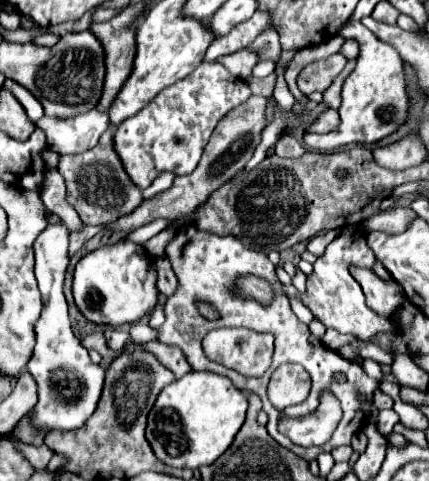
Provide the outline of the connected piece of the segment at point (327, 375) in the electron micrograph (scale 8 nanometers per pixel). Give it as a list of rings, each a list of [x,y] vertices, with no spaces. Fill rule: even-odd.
[[[195,226],[183,228],[177,238],[167,246],[167,258],[171,260],[171,266],[179,278],[179,290],[167,298],[165,304],[165,324],[159,330],[159,340],[165,344],[175,344],[179,346],[185,356],[187,362],[191,364],[193,370],[209,370],[215,374],[223,374],[227,376],[239,390],[251,390],[251,392],[259,392],[261,400],[263,400],[263,410],[269,414],[269,422],[267,422],[267,430],[271,434],[273,440],[277,440],[283,448],[291,450],[293,454],[297,454],[303,460],[315,460],[317,454],[321,452],[331,452],[335,446],[341,444],[349,444],[353,434],[357,434],[357,430],[361,428],[361,400],[371,400],[373,390],[379,386],[377,380],[369,378],[361,366],[345,360],[343,356],[339,356],[333,350],[327,350],[325,346],[321,346],[319,340],[315,340],[309,332],[309,326],[303,324],[291,310],[287,296],[283,294],[283,284],[279,282],[277,274],[275,274],[275,266],[269,262],[265,252],[251,252],[249,248],[243,248],[243,244],[239,244],[239,240],[235,240],[233,236],[215,236],[215,234],[207,234],[197,230]],[[239,276],[257,276],[269,282],[273,298],[271,304],[263,306],[259,300],[255,300],[253,296],[241,296],[239,288],[237,288],[237,280]],[[195,300],[207,300],[211,302],[219,312],[221,318],[215,322],[205,320],[197,308],[195,308]],[[223,326],[247,326],[253,330],[261,330],[261,332],[271,332],[275,336],[275,354],[273,354],[273,364],[267,370],[267,374],[263,374],[261,378],[247,378],[235,370],[229,370],[221,364],[211,362],[203,348],[201,348],[201,340],[203,336],[211,330],[211,328],[223,328]],[[285,362],[295,362],[301,364],[309,374],[311,374],[311,404],[297,404],[297,406],[289,406],[285,410],[277,410],[269,398],[267,398],[267,384],[271,374]],[[335,374],[343,374],[343,380],[337,380]],[[321,390],[333,390],[333,394],[339,398],[340,405],[343,411],[343,417],[339,422],[331,440],[325,446],[297,446],[293,444],[287,436],[283,436],[277,430],[277,424],[281,418],[301,418],[307,416],[311,412],[315,412],[315,408],[319,406],[319,394]]]

